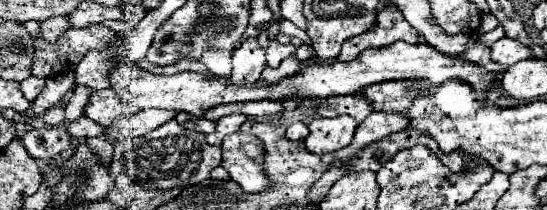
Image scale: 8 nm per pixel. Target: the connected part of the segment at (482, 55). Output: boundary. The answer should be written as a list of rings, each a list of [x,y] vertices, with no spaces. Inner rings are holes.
[[[475,41],[473,43],[473,49],[469,49],[469,51],[465,51],[465,53],[461,53],[459,57],[463,57],[465,61],[471,61],[471,63],[475,63],[475,65],[481,65],[487,73],[495,73],[495,75],[503,75],[505,71],[507,71],[507,67],[505,65],[499,65],[499,63],[493,63],[491,59],[489,59],[489,47],[483,47],[479,41]]]

